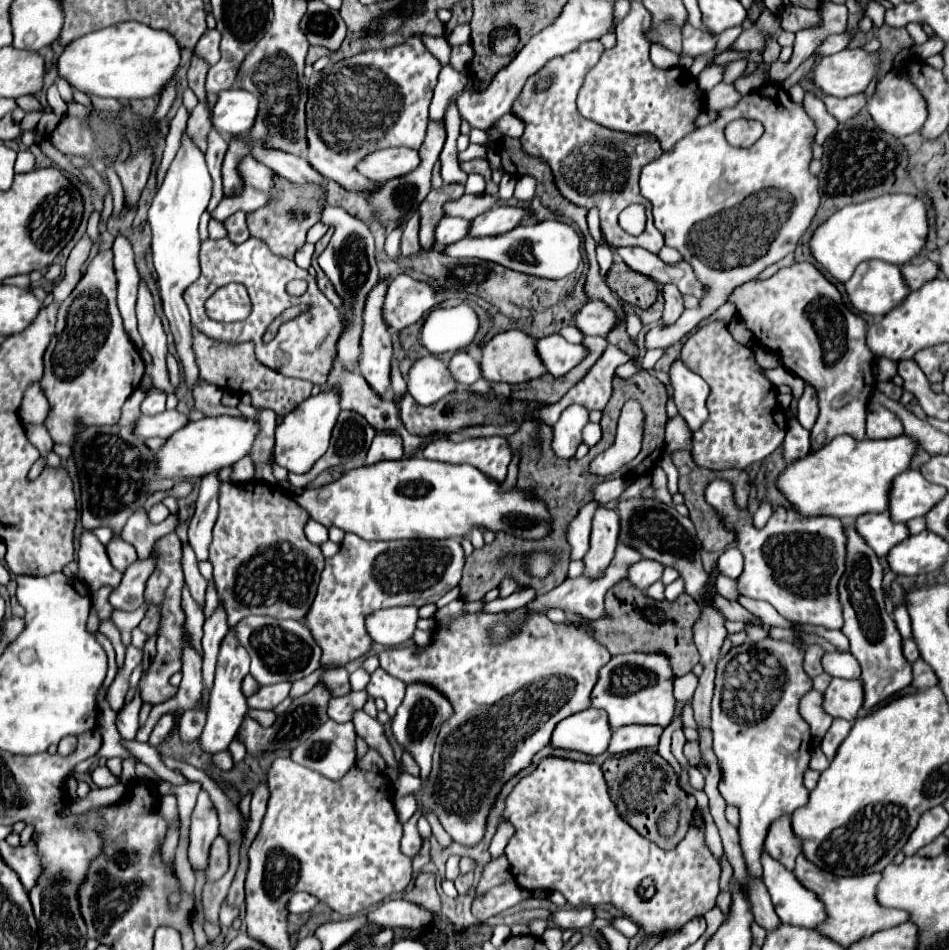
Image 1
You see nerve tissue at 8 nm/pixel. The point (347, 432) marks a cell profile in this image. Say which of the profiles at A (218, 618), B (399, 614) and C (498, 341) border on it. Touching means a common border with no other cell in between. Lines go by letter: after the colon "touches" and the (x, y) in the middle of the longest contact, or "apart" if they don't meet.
A: apart
B: apart
C: apart

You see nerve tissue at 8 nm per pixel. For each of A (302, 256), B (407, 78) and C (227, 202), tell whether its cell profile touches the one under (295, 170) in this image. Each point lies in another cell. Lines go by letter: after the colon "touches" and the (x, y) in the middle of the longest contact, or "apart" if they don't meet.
A: apart
B: touches (314, 169)
C: touches (262, 163)

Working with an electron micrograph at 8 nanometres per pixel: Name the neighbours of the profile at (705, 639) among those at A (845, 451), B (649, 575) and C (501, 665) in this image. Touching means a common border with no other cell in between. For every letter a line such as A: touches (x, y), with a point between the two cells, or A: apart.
A: apart
B: apart
C: apart

